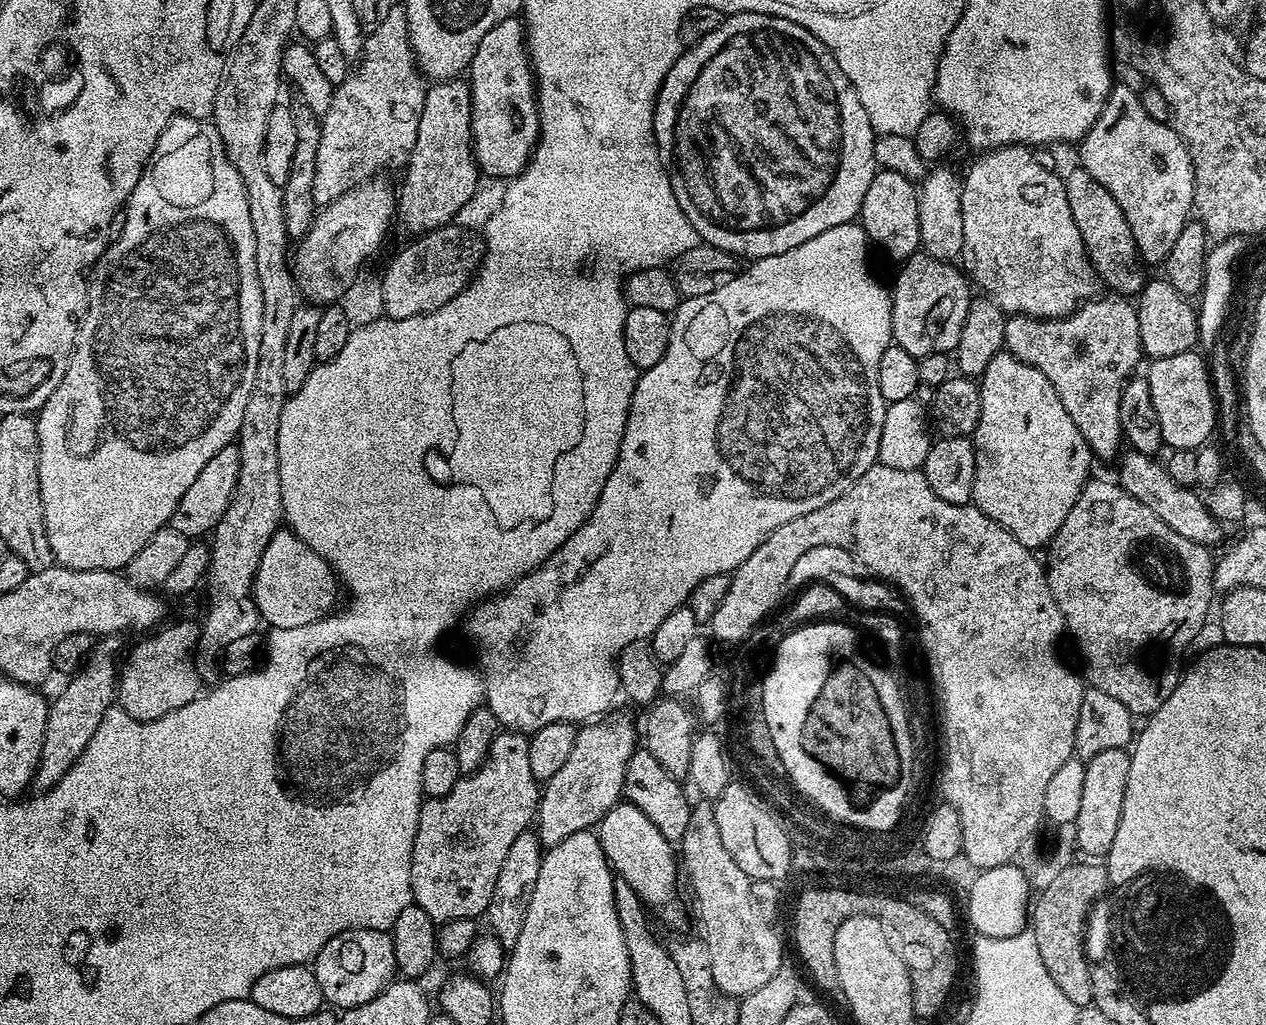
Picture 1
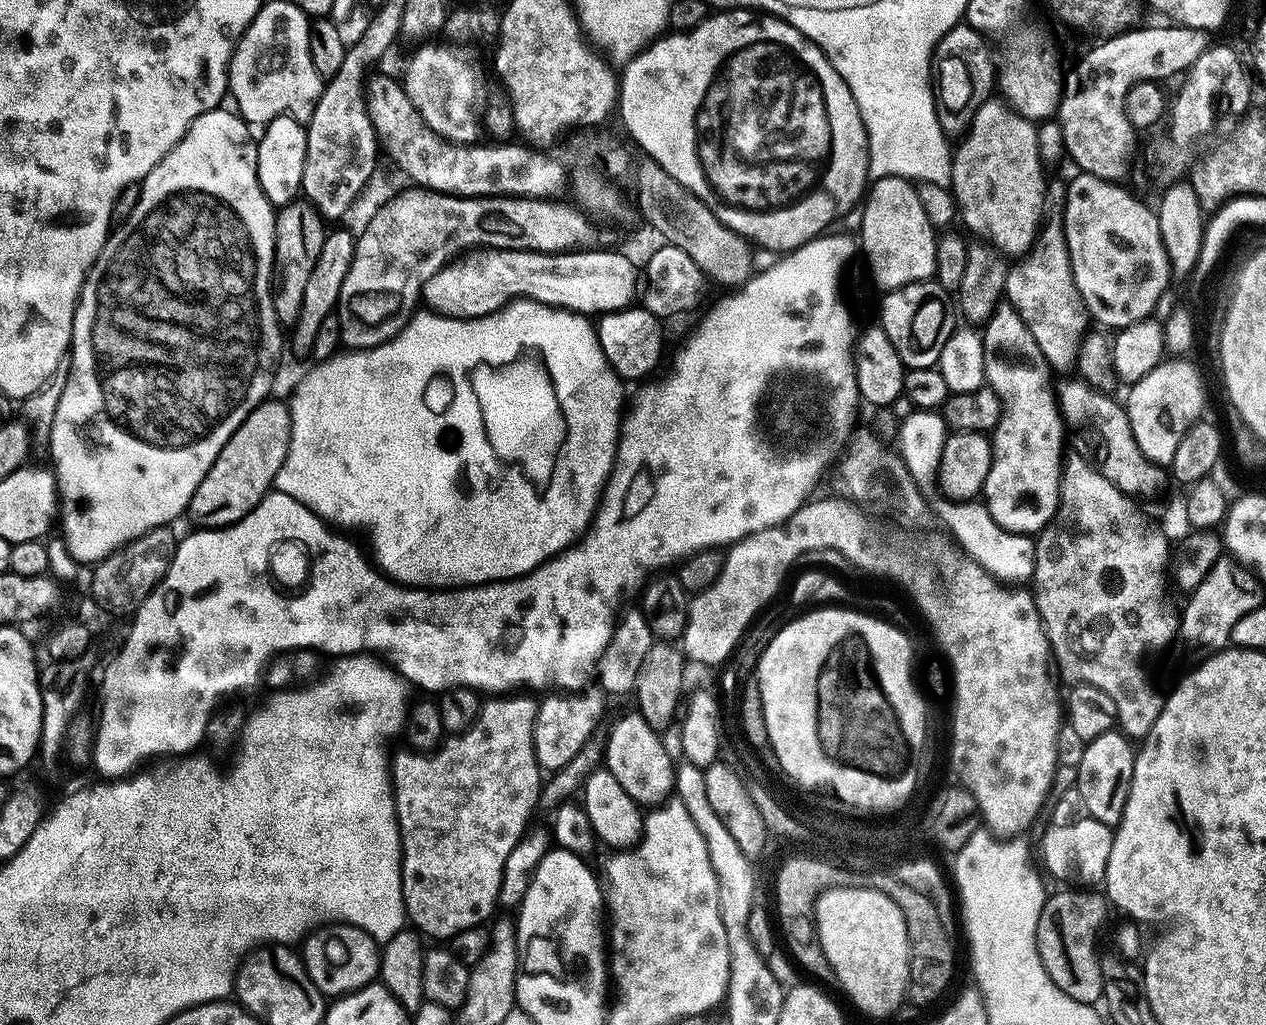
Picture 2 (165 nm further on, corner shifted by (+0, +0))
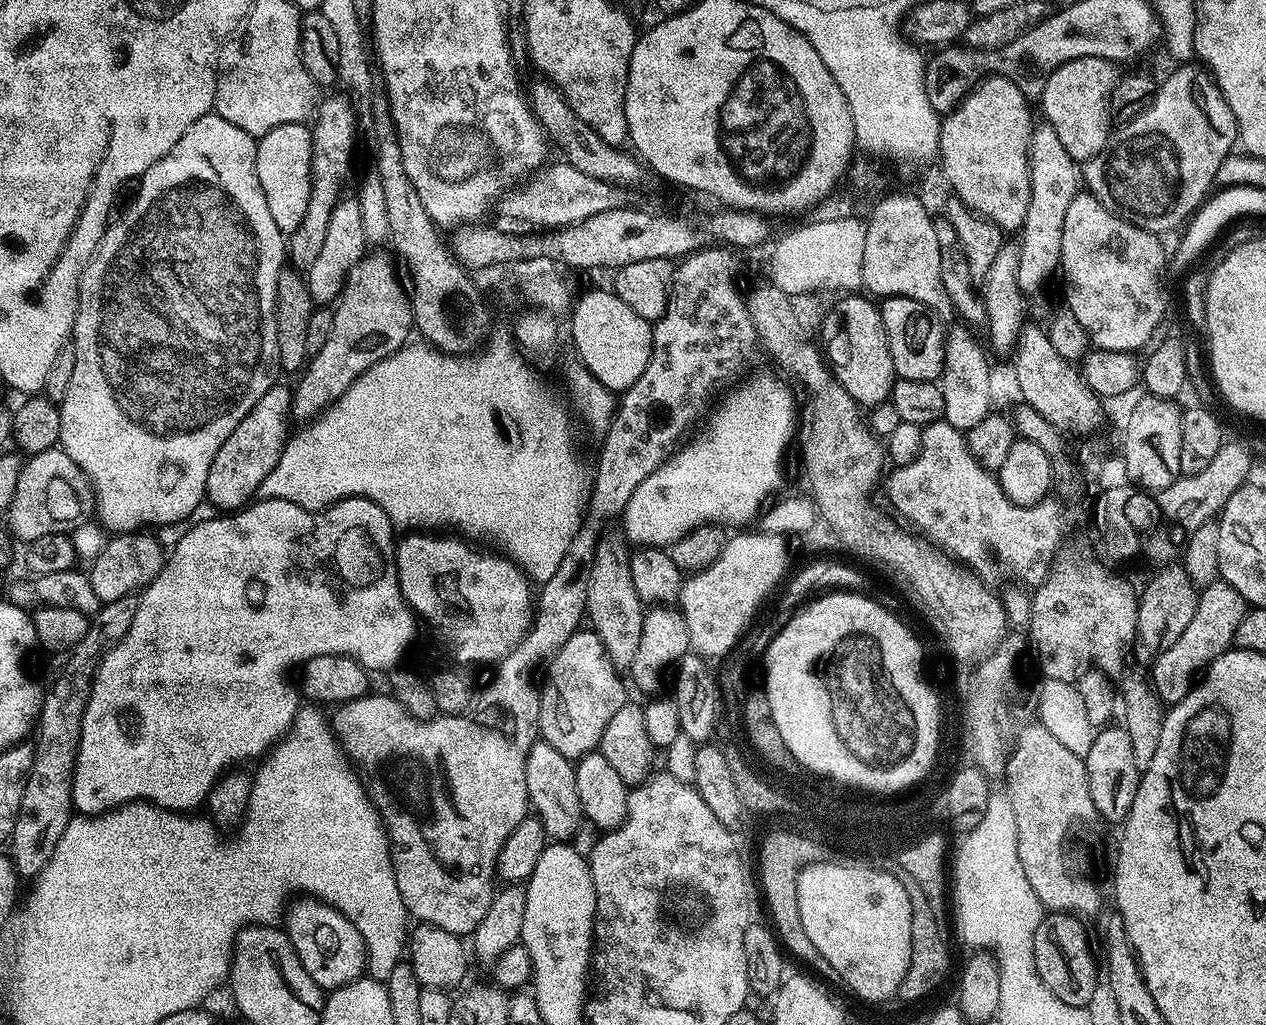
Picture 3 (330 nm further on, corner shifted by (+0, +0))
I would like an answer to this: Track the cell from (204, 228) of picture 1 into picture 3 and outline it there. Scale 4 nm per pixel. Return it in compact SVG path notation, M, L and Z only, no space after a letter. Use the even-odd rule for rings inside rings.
M215 114L198 118L198 122L178 138L176 145L140 177L141 192L123 209L120 222L105 227L100 245L80 274L80 301L71 335L76 346L76 361L70 386L66 386L64 399L58 404L62 418L59 447L67 456L74 458L76 465L91 480L99 523L109 533L138 532L187 520L194 506L205 499L206 474L210 474L214 454L218 454L222 442L234 434L234 426L250 414L258 398L273 386L272 364L274 368L278 346L276 287L278 274L286 264L286 236L278 230L270 214L270 206L266 206L262 182L258 182L257 143L257 137L246 134L246 130L238 130L238 126L234 126L234 122L226 122L226 118Z

